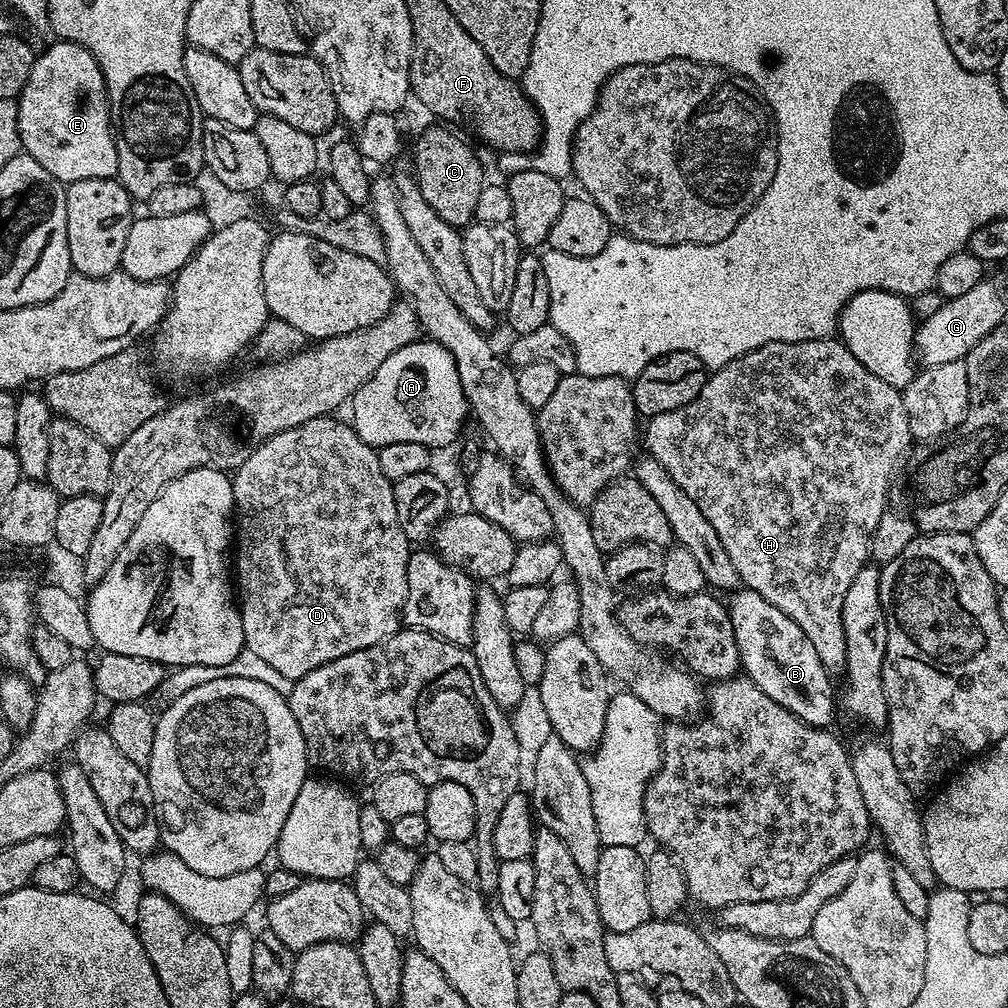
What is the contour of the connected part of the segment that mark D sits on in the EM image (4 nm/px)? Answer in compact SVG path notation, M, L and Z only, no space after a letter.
M331 415L319 416L310 422L298 425L297 428L291 428L285 432L274 434L268 440L260 443L250 454L250 458L246 458L246 462L242 462L242 466L236 469L231 477L232 482L232 502L234 505L234 552L236 548L236 564L234 560L234 584L238 589L238 607L240 617L242 618L242 634L244 635L244 646L250 650L254 650L254 654L258 654L258 658L263 658L269 666L274 666L274 670L278 670L281 674L286 674L286 678L290 678L293 682L301 680L306 674L310 674L310 670L314 670L318 666L322 666L326 662L330 662L334 658L342 658L351 652L357 652L363 648L374 646L378 642L382 642L388 636L401 631L402 613L404 610L404 598L408 589L408 557L410 555L410 541L406 538L406 534L402 534L402 526L398 526L398 514L394 510L394 490L392 489L393 481L386 478L386 474L382 474L382 466L378 466L378 451L371 444L362 442L362 438L358 438L356 429L351 423L340 420L332 420Z

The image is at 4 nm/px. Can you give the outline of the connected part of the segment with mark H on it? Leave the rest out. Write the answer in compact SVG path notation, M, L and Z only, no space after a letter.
M839 339L799 340L798 342L770 342L758 350L750 350L734 362L715 369L702 386L698 398L678 410L670 410L666 414L658 414L647 421L648 429L643 429L642 440L648 443L647 451L664 469L698 502L698 510L706 514L706 522L714 526L718 538L722 538L722 546L726 546L726 554L730 554L730 562L734 562L734 570L738 570L741 585L766 598L782 614L786 614L794 622L798 622L798 630L810 638L810 646L822 658L825 668L840 670L846 658L846 634L842 626L842 602L846 598L846 590L850 590L850 582L865 567L870 556L870 537L876 529L876 523L889 507L888 487L892 479L900 472L904 459L908 456L908 447L914 444L910 434L910 426L906 418L906 408L901 389L882 382Z

